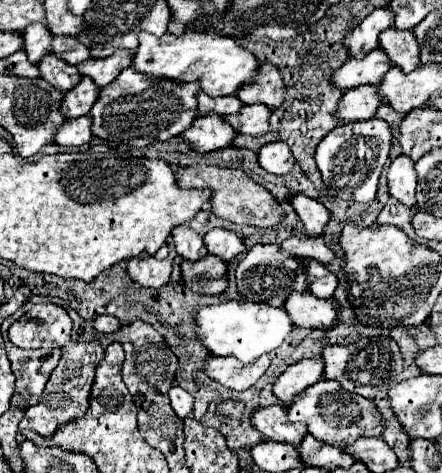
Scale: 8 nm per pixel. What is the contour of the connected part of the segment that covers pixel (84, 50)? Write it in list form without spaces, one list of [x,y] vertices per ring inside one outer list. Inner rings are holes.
[[[71,35],[53,37],[53,53],[63,57],[65,61],[71,61],[71,65],[91,59],[91,49],[83,45],[77,37],[71,37]]]

